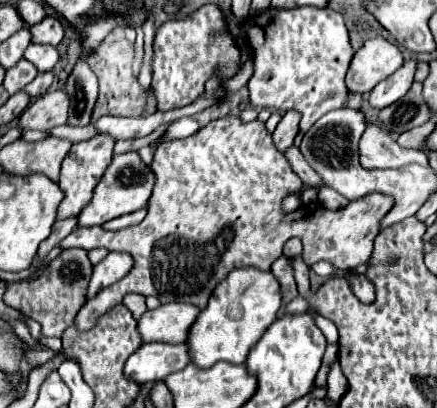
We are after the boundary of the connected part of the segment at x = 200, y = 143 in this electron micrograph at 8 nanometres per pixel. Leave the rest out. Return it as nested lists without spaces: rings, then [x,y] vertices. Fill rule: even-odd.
[[[235,115],[215,119],[191,137],[163,141],[157,149],[157,157],[153,159],[151,169],[157,175],[157,185],[153,189],[147,215],[139,225],[121,231],[105,231],[101,227],[77,227],[59,243],[61,249],[105,247],[109,251],[127,251],[133,253],[135,259],[133,271],[127,277],[101,289],[101,293],[97,293],[81,307],[81,311],[75,317],[75,325],[79,329],[89,329],[89,325],[93,325],[93,321],[97,321],[99,315],[107,313],[109,309],[113,309],[113,305],[121,303],[123,295],[127,293],[141,293],[145,297],[153,295],[161,303],[193,303],[199,309],[205,309],[213,289],[227,273],[231,273],[237,267],[271,269],[271,265],[281,257],[285,241],[291,237],[299,237],[303,241],[305,263],[313,265],[317,261],[331,261],[339,269],[353,269],[371,259],[373,241],[381,231],[381,219],[393,209],[395,203],[389,195],[371,193],[357,201],[351,201],[347,207],[337,211],[325,207],[311,207],[311,213],[283,213],[281,201],[287,195],[299,191],[303,187],[303,181],[291,169],[287,157],[275,149],[271,133],[265,129],[265,123],[243,123]]]

